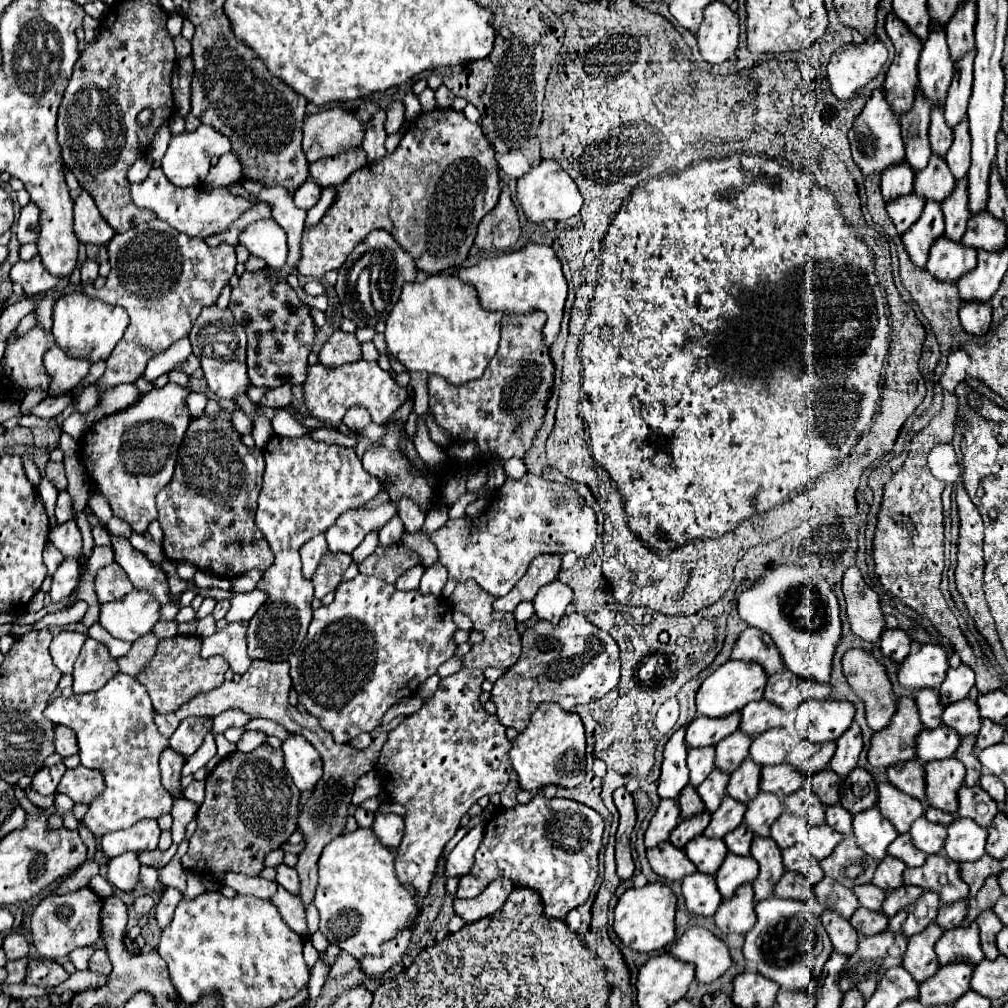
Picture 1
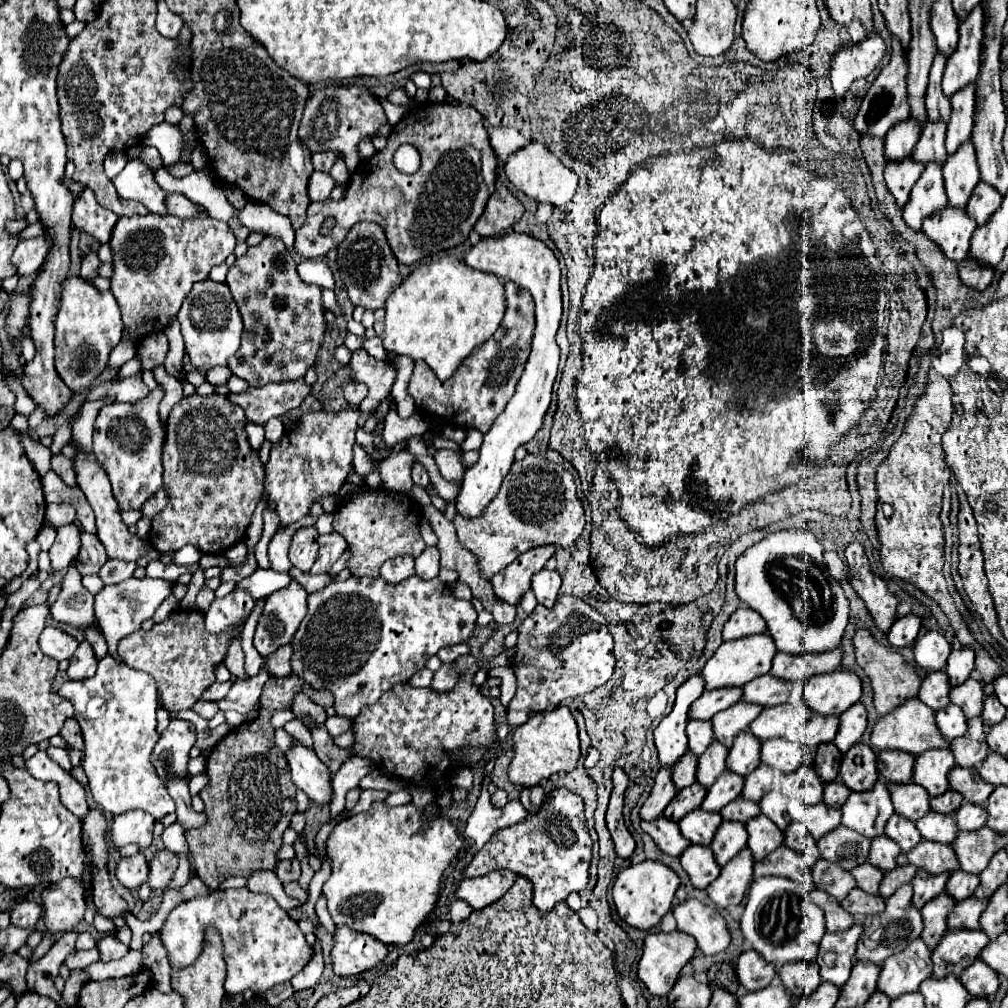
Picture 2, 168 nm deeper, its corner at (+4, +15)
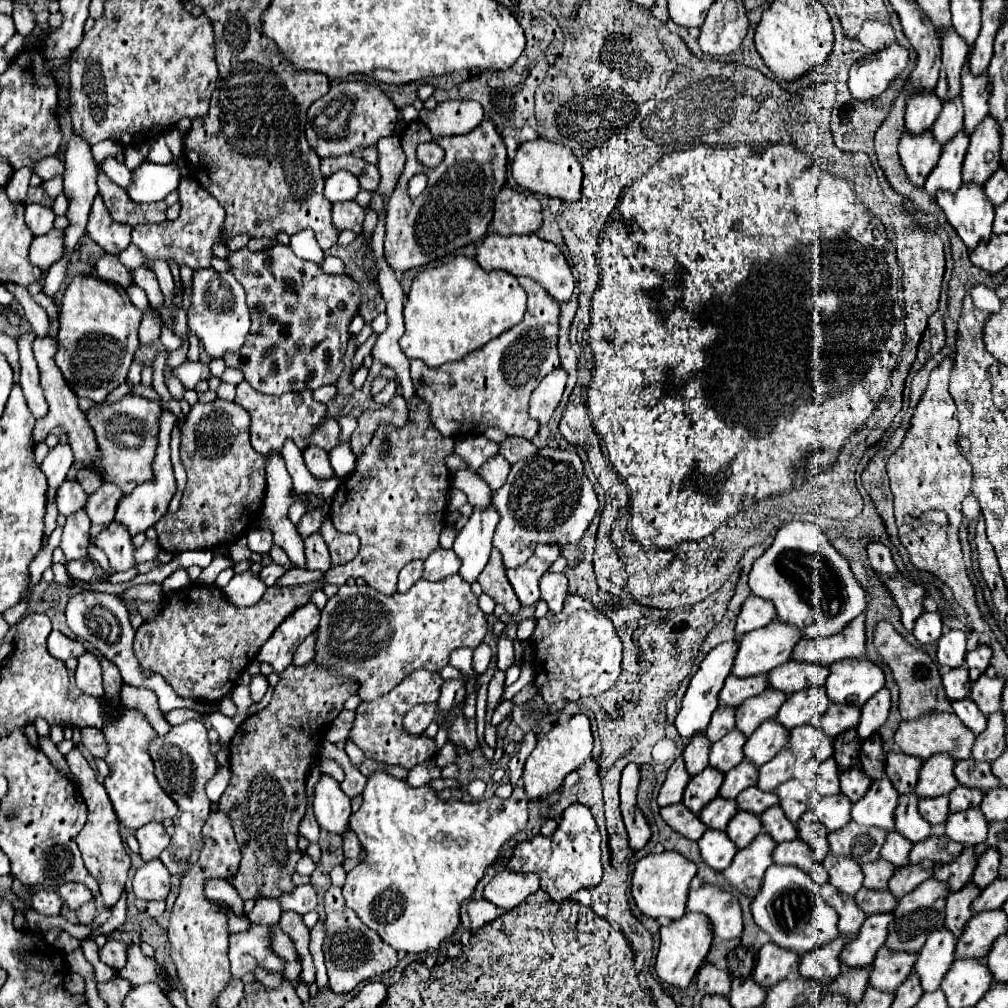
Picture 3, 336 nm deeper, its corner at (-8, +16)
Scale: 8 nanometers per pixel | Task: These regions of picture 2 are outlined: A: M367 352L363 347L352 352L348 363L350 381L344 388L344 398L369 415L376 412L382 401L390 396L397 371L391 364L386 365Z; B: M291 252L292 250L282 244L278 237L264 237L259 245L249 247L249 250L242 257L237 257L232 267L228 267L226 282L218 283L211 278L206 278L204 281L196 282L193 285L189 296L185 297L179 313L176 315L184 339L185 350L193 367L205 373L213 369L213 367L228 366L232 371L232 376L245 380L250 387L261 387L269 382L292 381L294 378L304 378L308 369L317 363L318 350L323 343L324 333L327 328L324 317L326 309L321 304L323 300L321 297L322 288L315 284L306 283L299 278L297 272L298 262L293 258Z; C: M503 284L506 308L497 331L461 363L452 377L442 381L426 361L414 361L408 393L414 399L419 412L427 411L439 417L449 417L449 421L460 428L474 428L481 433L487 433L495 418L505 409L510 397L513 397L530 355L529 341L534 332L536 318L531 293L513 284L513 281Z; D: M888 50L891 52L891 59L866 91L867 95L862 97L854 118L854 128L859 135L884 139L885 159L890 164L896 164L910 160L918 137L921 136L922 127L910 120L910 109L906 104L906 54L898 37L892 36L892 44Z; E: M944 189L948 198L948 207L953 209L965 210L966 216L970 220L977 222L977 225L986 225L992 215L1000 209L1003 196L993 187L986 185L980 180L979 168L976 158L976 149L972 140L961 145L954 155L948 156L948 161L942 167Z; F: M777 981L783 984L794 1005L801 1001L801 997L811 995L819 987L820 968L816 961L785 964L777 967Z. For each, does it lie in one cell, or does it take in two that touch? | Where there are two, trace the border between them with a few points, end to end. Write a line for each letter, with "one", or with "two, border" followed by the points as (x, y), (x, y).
A: two, border (350, 381), (361, 382), (367, 389), (367, 393), (359, 403), (359, 406)
B: two, border (226, 281), (243, 324), (239, 346), (228, 359), (228, 365)
C: one
D: two, border (909, 120), (903, 120), (895, 124), (886, 133), (884, 138)
E: two, border (980, 180), (974, 186), (964, 209)
F: one

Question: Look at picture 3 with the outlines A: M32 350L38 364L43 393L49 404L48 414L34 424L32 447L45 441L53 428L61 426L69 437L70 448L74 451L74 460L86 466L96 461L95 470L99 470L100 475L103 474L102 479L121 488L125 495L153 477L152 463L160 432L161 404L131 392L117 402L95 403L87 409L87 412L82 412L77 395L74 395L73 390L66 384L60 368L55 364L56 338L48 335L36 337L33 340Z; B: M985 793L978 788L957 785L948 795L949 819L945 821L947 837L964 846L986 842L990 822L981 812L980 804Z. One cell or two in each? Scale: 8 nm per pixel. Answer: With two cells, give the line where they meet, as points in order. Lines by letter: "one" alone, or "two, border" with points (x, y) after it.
A: two, border (84, 412), (85, 419), (92, 429), (96, 442), (96, 460)
B: two, border (979, 807), (964, 809), (950, 813)

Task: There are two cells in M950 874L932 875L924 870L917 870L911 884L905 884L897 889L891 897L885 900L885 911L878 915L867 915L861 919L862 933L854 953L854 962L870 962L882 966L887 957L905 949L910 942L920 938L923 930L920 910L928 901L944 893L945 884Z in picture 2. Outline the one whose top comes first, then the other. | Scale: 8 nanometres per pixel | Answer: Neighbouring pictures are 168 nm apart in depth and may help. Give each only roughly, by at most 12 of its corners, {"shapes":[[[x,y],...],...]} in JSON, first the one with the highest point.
{"shapes":[[[917,870],[911,881],[913,908],[944,893],[950,874]],[[912,885],[861,919],[854,962],[882,966],[920,938]]]}

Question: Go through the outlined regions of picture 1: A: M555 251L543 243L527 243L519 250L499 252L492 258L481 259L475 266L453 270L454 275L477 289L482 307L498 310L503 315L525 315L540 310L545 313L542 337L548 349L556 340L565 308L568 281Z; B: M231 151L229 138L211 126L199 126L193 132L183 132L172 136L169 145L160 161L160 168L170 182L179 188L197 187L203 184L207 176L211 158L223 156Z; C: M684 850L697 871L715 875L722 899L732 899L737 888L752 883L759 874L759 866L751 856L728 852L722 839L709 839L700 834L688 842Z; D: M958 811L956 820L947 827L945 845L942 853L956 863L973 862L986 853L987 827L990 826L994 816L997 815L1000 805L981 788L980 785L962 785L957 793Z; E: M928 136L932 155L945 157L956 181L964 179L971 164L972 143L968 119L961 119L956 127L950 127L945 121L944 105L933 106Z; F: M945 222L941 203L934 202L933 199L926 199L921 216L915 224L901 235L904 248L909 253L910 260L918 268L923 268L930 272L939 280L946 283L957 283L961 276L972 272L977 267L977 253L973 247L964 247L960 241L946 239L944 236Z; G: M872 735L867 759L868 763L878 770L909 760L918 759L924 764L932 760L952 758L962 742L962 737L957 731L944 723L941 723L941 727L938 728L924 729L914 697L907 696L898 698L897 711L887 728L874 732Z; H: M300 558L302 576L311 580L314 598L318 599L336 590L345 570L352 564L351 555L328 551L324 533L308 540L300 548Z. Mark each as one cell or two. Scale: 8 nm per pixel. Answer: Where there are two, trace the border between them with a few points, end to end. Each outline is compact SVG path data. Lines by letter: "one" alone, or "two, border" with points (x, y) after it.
A: one
B: one
C: two, border (728, 852), (724, 856), (723, 862), (713, 874)
D: two, border (957, 816), (968, 817), (985, 828)
E: two, border (952, 127), (953, 137), (944, 156)
F: two, border (943, 235), (928, 250), (925, 266)
G: two, border (923, 728), (916, 738), (916, 755), (918, 758)
H: two, border (327, 550), (318, 561), (310, 579)

